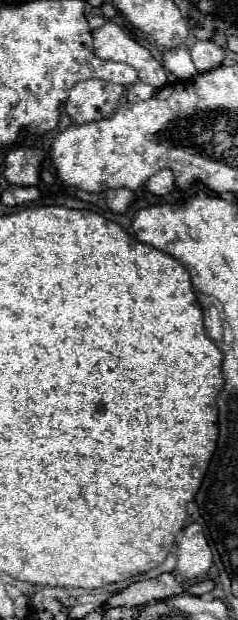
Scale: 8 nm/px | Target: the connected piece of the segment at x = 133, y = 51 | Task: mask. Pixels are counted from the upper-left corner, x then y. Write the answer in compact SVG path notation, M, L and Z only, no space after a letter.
M106 21L100 29L92 31L94 55L98 59L122 61L140 73L140 81L158 89L168 83L168 71L156 61L142 45L130 39L120 25Z

